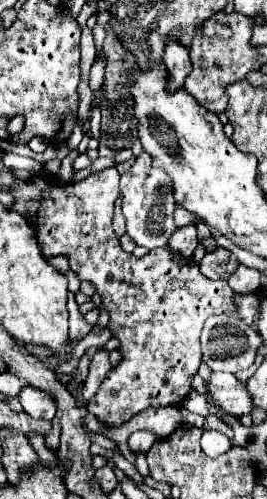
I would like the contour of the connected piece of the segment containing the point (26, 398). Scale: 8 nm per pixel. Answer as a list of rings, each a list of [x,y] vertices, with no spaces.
[[[24,386],[18,394],[20,398],[20,404],[24,408],[24,412],[32,418],[44,418],[44,420],[52,420],[54,414],[56,414],[56,404],[54,400],[38,390],[38,388],[32,388],[32,386]]]

